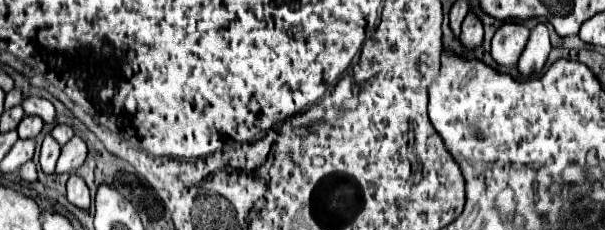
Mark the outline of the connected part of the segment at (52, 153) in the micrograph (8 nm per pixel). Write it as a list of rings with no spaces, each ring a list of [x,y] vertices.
[[[47,135],[43,145],[41,145],[41,169],[43,169],[43,173],[47,173],[47,175],[55,173],[55,163],[59,159],[59,151],[61,151],[59,143],[51,135]]]

